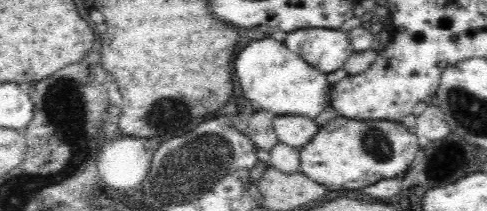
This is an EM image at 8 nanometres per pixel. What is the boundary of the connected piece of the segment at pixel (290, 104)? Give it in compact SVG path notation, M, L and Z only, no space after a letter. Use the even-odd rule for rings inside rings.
M271 37L251 41L243 51L239 51L233 69L245 98L251 104L250 111L263 109L276 115L302 115L315 119L330 106L333 85L328 82L327 75L310 67L284 43Z

